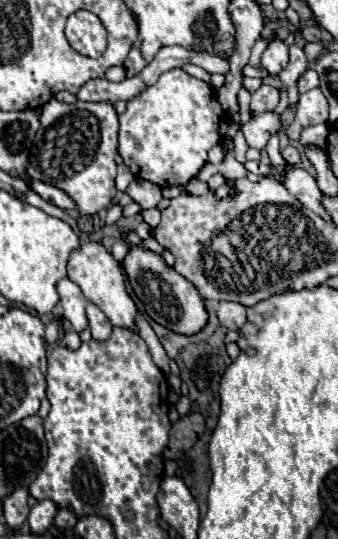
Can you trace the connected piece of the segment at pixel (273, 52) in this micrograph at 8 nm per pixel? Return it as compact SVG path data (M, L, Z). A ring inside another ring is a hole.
M273 40L267 50L261 54L261 68L269 72L269 76L279 76L279 72L287 66L289 48L283 44L283 40Z

